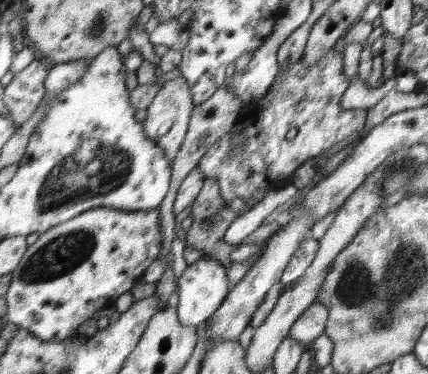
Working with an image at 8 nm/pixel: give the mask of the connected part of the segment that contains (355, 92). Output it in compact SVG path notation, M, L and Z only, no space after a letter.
M396 78L386 80L380 88L370 88L361 81L349 84L343 92L339 106L343 110L366 109L374 107L395 87Z

